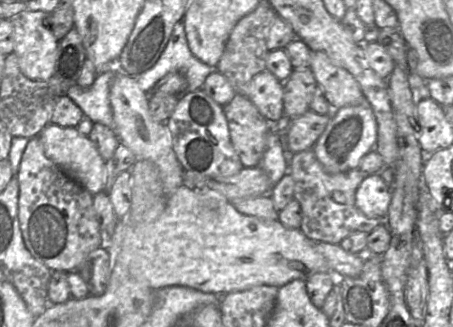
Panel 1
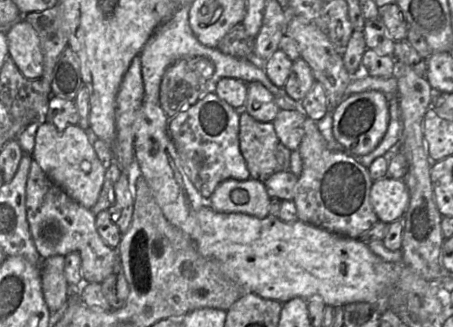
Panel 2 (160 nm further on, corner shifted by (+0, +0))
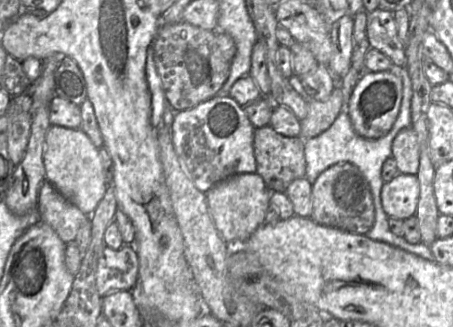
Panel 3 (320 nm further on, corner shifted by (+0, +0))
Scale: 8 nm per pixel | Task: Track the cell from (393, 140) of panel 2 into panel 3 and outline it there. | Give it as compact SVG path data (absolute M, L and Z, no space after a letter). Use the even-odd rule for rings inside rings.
M392 67L392 70L389 70L397 74L402 79L403 90L402 90L402 101L397 116L396 121L394 122L390 131L383 137L378 139L367 139L358 135L351 123L348 112L340 112L339 116L336 118L334 123L326 131L320 135L305 140L305 159L306 159L306 174L305 179L309 181L312 185L318 178L318 176L331 167L340 162L348 162L355 165L361 173L366 178L373 197L374 209L375 209L375 220L371 229L366 233L366 236L372 240L385 242L392 246L401 248L407 252L418 255L426 260L434 260L434 256L431 253L428 246L417 243L410 244L403 237L394 235L389 230L388 225L388 215L385 213L382 207L381 201L381 189L384 184L381 171L383 163L386 159L391 156L392 153L392 143L397 134L404 128L411 126L411 97L412 97L412 86L411 80L408 75L408 72L405 67Z

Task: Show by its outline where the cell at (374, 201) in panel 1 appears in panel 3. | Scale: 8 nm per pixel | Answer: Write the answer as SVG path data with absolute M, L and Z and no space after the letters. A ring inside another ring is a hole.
M398 173L381 189L382 207L390 218L405 221L415 215L420 193L416 175Z

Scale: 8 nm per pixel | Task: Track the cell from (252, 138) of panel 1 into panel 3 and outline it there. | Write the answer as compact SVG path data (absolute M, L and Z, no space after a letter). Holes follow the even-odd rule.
M270 125L255 129L253 148L257 165L256 173L262 177L270 191L284 193L292 181L305 178L304 142L305 140L299 136L285 137L280 135Z

